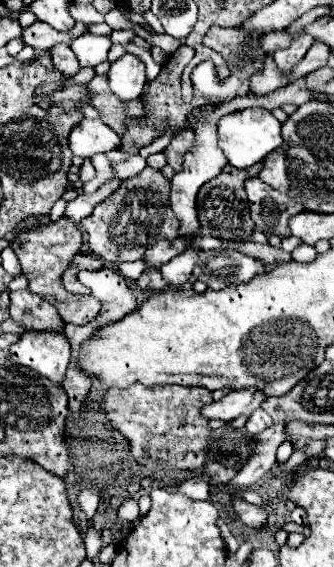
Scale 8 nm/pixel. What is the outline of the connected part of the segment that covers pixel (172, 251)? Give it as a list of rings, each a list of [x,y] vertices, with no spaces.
[[[176,238],[174,242],[166,242],[166,240],[160,240],[160,244],[154,244],[152,248],[148,248],[146,252],[146,268],[150,266],[156,266],[160,268],[162,264],[166,264],[170,258],[174,258],[178,252],[182,252],[186,246],[186,242],[182,238]]]

